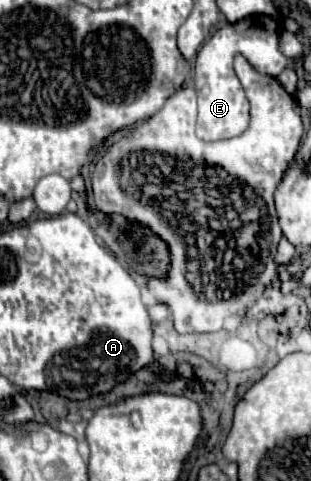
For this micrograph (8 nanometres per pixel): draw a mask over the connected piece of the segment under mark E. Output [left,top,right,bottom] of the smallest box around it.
[195,19,295,141]

